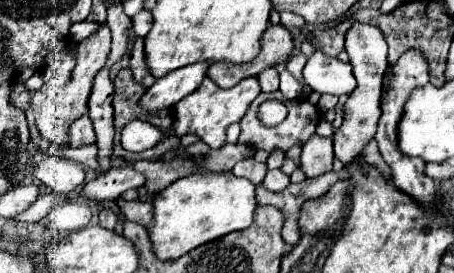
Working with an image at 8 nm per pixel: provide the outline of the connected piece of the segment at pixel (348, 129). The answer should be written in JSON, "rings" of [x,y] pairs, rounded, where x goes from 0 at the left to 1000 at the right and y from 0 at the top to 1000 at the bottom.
{"rings":[[[778,81],[778,95],[760,117],[760,190],[778,242],[786,322],[760,374],[760,440],[747,484],[733,498],[733,527],[738,527],[738,579],[747,579],[764,608],[782,571],[795,564],[804,527],[826,498],[830,440],[839,425],[839,396],[835,396],[839,330],[844,330],[839,300],[857,227],[852,227],[852,154],[839,110],[830,110],[830,95],[817,95],[817,88]]]}

